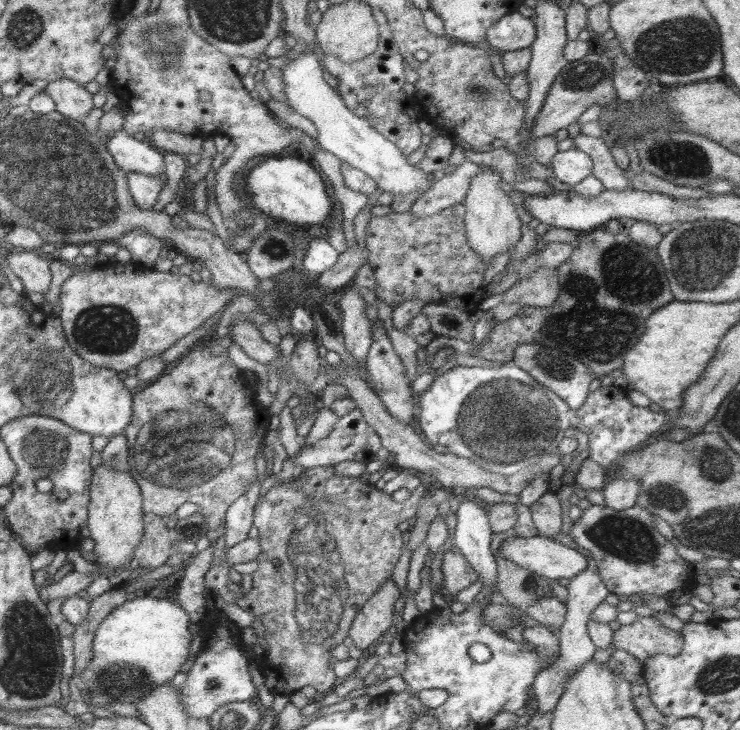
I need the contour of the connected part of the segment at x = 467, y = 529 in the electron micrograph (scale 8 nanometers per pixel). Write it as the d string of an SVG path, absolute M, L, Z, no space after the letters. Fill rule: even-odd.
M461 495L457 509L457 524L454 532L454 547L458 548L484 586L494 588L498 582L496 554L490 549L492 529L490 528L487 511L480 506L479 501L468 500Z

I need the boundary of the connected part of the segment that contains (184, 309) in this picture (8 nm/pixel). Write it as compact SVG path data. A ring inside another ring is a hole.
M135 262L114 264L114 268L106 270L72 266L70 276L62 285L58 303L61 305L59 318L66 342L74 354L94 366L110 368L118 373L130 370L142 360L154 358L168 350L180 338L200 328L208 318L218 315L233 298L243 294L237 289L216 291L213 286L214 283L208 284L203 280L194 281L182 272L172 274Z

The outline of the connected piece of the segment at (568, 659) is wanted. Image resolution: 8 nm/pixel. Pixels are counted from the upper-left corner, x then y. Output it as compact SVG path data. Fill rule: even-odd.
M588 568L582 569L582 572L572 577L566 587L568 591L568 600L565 602L567 613L564 624L560 626L560 633L558 633L557 638L559 658L551 668L543 669L539 672L532 687L538 701L539 713L542 714L555 710L560 698L565 694L570 678L573 678L587 663L593 660L597 649L591 642L587 624L591 619L592 611L602 601L605 601L606 596L611 593L602 582L600 573Z

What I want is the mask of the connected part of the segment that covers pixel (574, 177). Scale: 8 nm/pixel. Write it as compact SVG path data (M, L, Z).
M571 148L566 152L559 151L554 156L551 166L555 178L569 185L571 189L593 174L593 161L590 156L576 148Z

